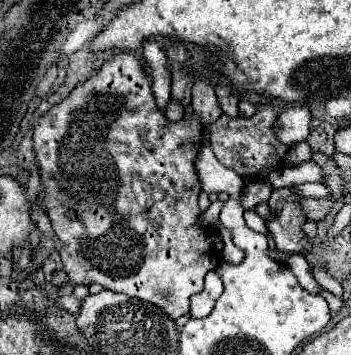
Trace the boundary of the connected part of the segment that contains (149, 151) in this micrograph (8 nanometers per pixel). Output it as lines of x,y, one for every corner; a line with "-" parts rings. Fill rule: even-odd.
122,52
116,54
112,60
104,62
102,68
90,76
88,80
80,82
60,104
52,106
34,126
34,152
36,152
36,160
40,166
40,174
42,174
42,184
46,190
44,196
44,204
46,204
46,214
50,216
52,228
58,234
60,242
62,242
62,250
60,250
60,258
64,262
64,270
70,278
70,282
74,284
100,284
108,290
116,290
122,294
128,294
132,298
140,298
146,300
158,308
162,308
170,318
180,318
184,314
188,314
188,300
192,294
202,292
204,288
204,276
208,270
214,270
220,264
220,252
222,252
222,240
214,230
204,230
200,226
196,226
196,218
200,214
198,210
198,195
200,194
200,180
196,176
194,170
194,158
200,150
202,144
202,126
200,126
200,118
196,114
182,118
182,122
170,122
166,118
166,114
156,106
154,94
152,94
152,76
148,72
148,68
144,66
144,62
140,58
136,58
130,52
-
162,294
170,294
170,302
166,302
162,298

